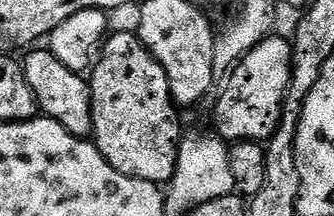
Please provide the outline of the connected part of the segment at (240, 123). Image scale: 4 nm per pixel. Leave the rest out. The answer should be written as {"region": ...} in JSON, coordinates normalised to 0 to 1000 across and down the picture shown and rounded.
{"region":[[[799,167],[766,204],[716,278],[713,301],[686,329],[689,366],[653,435],[653,477],[635,500],[650,634],[680,662],[793,662],[826,611],[844,532],[844,486],[856,407],[868,384],[874,213],[844,176]]]}

